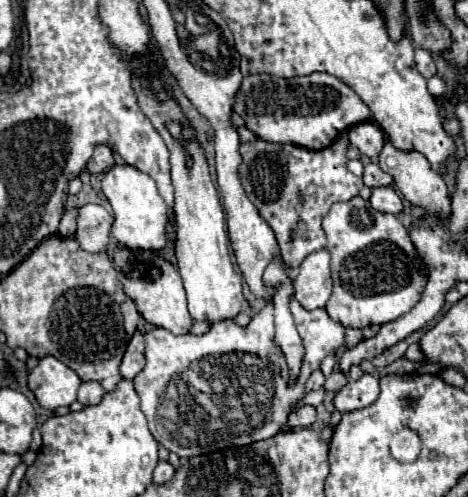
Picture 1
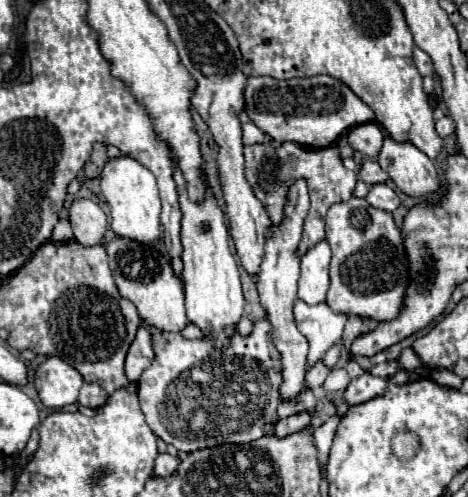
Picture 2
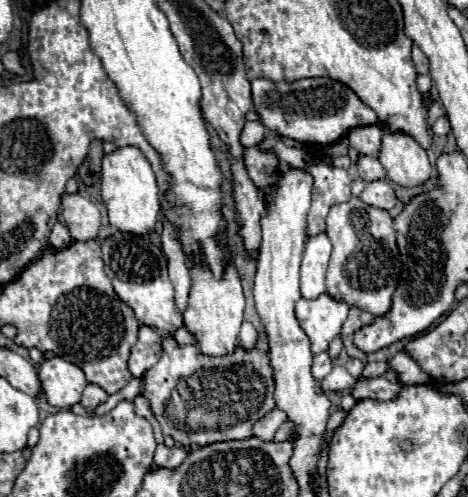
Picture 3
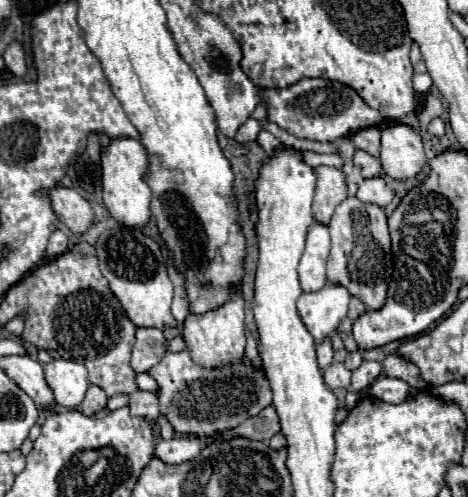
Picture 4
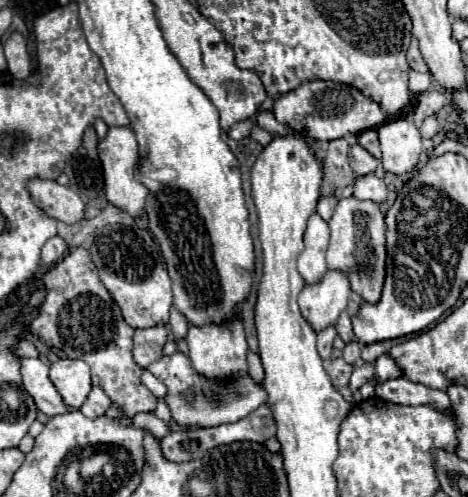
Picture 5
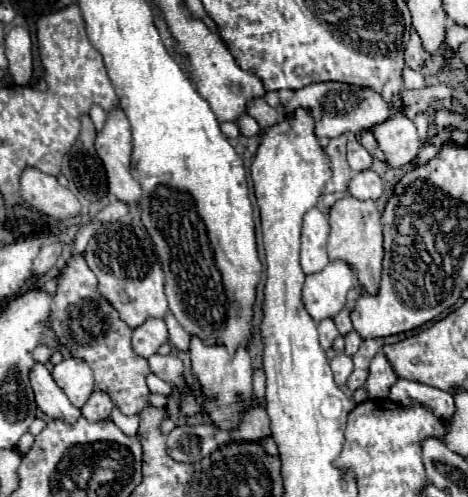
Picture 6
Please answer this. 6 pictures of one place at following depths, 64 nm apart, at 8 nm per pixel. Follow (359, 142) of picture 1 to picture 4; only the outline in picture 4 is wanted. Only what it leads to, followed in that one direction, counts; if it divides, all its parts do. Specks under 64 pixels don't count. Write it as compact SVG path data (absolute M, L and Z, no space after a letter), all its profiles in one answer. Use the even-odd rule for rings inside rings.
M364 128L352 134L352 142L356 148L370 152L372 156L380 156L380 130L378 128Z

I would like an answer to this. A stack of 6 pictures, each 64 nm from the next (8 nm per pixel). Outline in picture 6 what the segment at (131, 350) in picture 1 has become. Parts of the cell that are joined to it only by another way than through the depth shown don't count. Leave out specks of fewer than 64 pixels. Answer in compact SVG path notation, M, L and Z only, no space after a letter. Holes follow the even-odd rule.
M148 318L132 332L132 346L136 354L144 358L158 352L160 344L164 344L166 340L168 340L168 330L162 318Z

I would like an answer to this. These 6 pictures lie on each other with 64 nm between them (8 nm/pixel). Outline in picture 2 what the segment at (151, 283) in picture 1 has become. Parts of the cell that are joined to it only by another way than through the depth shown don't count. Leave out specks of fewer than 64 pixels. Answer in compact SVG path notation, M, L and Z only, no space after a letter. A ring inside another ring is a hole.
M114 236L108 244L104 244L104 248L120 296L136 306L142 322L164 332L180 332L188 324L188 318L184 310L182 282L172 274L170 262L156 252L152 244L142 244L122 236Z

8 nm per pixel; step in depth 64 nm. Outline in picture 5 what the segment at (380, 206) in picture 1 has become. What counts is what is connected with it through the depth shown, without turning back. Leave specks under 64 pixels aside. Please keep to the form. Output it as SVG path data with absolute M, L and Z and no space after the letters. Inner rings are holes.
M364 174L356 176L354 180L354 198L358 200L372 200L372 202L384 202L388 194L388 188L384 180L380 180L376 174Z

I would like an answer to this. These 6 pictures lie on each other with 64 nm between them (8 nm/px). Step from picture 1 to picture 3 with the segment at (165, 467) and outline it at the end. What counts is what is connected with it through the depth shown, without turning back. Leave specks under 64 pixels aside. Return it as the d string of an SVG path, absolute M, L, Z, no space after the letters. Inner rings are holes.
M158 444L156 454L154 454L154 464L156 466L164 466L164 468L176 468L182 464L182 460L188 456L188 448L184 446L174 446L168 448L166 444Z

